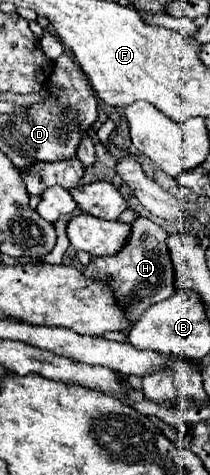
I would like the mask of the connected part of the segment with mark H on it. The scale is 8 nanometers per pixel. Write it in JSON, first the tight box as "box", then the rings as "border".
{"box":[84,215,178,323],"border":[[[138,215],[130,223],[130,227],[132,231],[126,239],[126,245],[116,255],[92,257],[84,269],[84,275],[106,283],[112,289],[116,305],[124,311],[126,319],[130,323],[136,323],[138,317],[150,305],[162,299],[168,299],[178,289],[176,289],[176,275],[174,275],[174,265],[170,259],[170,249],[166,243],[170,235],[160,225],[150,221],[146,215]]]}

